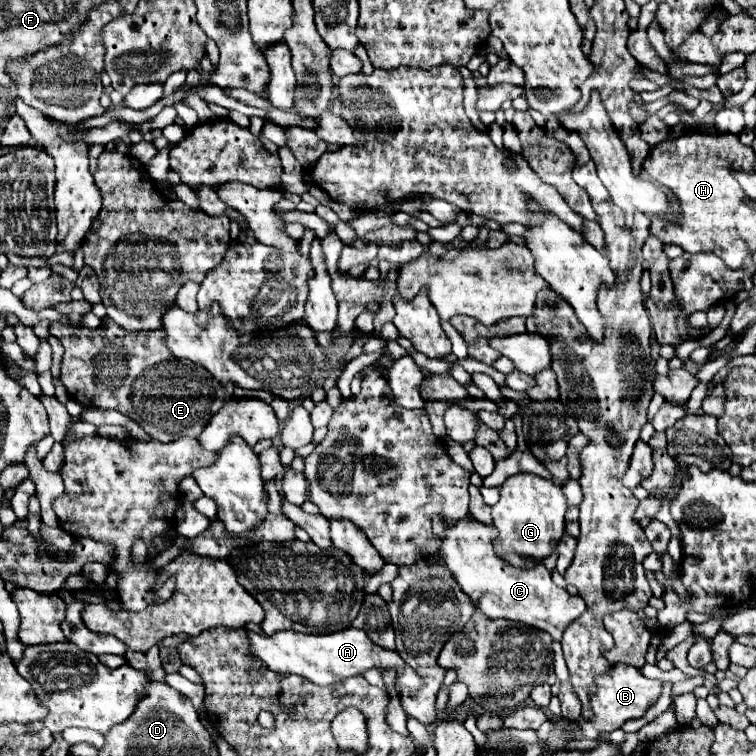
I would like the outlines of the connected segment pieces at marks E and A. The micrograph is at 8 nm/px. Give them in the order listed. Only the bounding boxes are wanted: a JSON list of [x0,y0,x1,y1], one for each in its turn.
[[49,316,233,442],[249,626,423,690]]

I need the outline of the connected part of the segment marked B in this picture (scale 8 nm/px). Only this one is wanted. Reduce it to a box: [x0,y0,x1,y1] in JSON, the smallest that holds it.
[563,674,663,738]

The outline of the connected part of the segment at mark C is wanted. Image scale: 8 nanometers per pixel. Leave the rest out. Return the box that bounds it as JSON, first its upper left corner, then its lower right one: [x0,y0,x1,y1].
[433,516,585,642]

